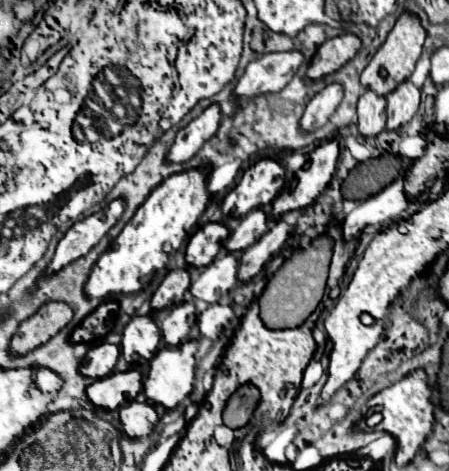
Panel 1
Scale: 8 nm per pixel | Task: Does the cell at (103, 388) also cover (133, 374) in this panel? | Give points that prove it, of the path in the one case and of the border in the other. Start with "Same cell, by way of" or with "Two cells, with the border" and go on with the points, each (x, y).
Same cell, by way of (118, 381)

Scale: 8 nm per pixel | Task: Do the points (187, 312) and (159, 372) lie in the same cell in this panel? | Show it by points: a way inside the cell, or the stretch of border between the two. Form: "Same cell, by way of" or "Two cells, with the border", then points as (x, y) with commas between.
Two cells, with the border (162, 345), (168, 347), (177, 347), (178, 345), (185, 343), (186, 341), (198, 340)

